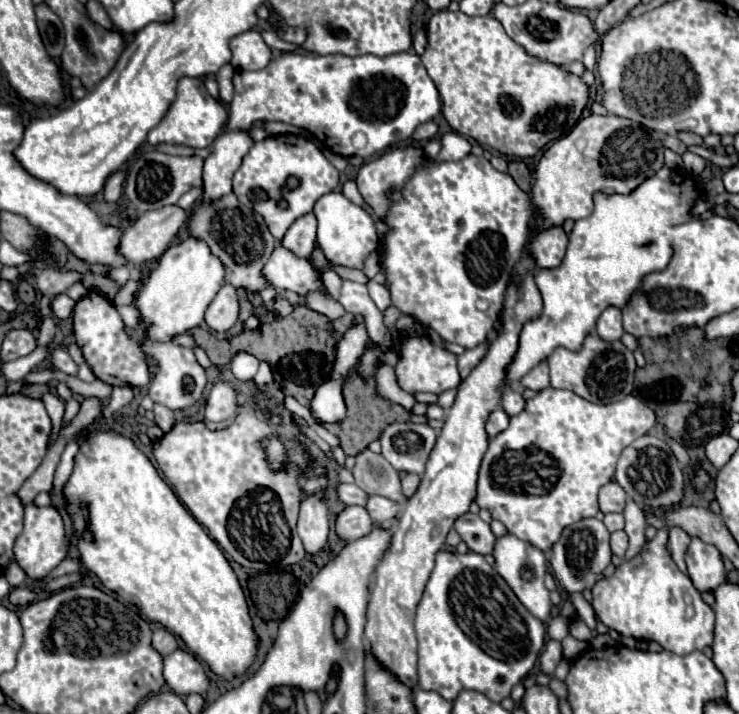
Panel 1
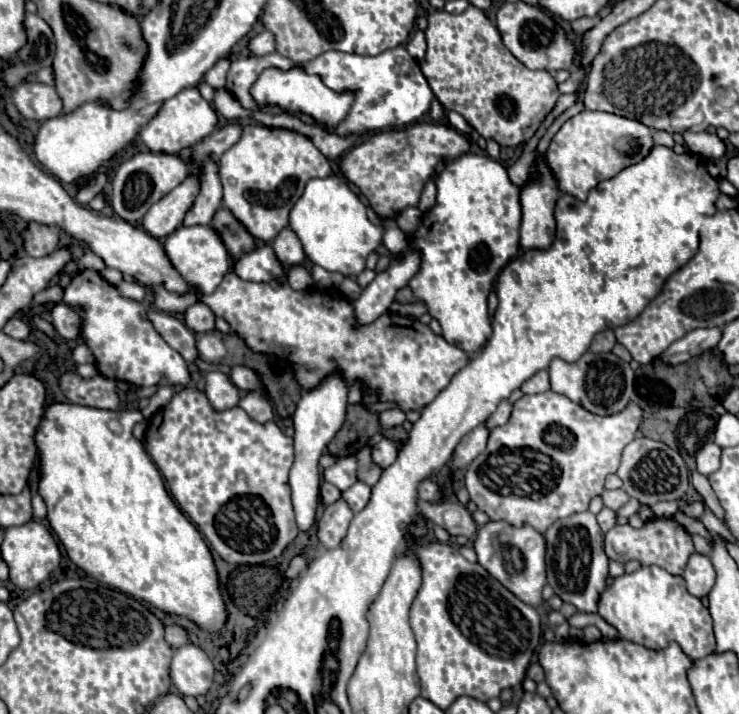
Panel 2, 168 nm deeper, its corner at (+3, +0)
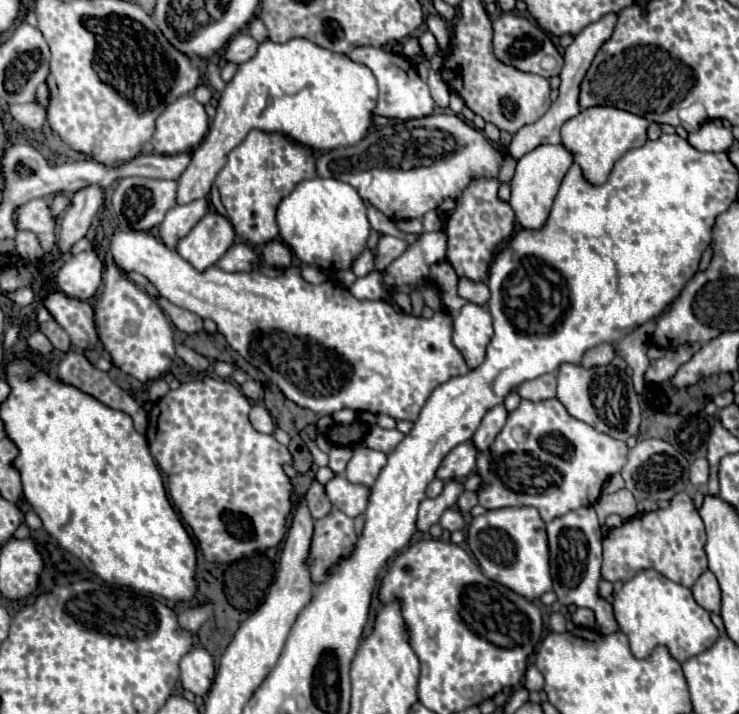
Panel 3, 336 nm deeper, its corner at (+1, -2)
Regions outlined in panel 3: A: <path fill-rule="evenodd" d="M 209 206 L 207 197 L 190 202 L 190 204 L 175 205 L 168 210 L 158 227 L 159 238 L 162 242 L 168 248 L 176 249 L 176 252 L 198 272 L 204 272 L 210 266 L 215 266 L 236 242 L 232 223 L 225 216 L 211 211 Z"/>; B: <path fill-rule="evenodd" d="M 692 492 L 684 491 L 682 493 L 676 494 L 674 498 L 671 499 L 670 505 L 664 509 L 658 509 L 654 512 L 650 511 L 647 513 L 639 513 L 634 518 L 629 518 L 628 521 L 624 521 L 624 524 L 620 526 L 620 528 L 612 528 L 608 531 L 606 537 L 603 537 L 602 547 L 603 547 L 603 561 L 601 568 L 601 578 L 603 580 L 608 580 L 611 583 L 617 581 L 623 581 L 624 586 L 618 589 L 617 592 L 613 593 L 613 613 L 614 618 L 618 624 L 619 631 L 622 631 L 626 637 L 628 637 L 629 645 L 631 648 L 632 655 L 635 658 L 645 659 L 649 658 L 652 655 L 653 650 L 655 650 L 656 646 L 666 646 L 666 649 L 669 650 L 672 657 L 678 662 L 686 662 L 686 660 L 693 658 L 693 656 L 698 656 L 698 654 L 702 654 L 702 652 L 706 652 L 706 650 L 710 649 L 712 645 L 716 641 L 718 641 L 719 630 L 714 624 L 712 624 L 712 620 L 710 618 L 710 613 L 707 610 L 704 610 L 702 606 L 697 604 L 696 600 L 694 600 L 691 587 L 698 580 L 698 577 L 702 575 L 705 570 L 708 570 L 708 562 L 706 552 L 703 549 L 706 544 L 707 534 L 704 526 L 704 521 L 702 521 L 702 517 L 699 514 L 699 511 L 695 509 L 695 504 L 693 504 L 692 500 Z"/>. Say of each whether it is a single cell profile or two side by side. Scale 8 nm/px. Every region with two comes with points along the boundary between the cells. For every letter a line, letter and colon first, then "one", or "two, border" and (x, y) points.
A: two, border (209, 209), (185, 235), (174, 243), (175, 248)
B: two, border (624, 583), (641, 569), (652, 567), (673, 581), (690, 588)

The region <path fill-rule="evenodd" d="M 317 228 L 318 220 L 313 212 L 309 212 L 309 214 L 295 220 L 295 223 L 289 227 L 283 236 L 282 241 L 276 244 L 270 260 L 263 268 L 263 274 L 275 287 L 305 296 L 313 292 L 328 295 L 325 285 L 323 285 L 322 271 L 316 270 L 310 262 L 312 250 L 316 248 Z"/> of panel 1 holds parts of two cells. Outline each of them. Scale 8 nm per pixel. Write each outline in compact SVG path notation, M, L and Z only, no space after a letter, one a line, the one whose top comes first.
M313 212L295 220L283 239L281 245L288 248L296 256L310 259L312 250L316 248L318 220Z
M281 242L271 254L263 268L263 274L275 287L287 289L300 295L308 295L313 292L328 295L323 285L322 271L310 262L310 259L296 256L288 248L284 248Z

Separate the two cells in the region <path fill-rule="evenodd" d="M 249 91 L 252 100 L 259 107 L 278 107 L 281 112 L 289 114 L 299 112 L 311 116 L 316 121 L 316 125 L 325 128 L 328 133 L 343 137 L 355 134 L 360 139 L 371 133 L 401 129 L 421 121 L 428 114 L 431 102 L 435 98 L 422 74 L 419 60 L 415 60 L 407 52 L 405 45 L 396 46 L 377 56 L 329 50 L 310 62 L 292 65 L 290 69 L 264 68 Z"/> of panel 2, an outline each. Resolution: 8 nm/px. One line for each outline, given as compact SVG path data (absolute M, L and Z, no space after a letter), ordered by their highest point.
M405 45L396 46L377 56L329 50L302 65L309 73L320 76L331 90L350 90L355 93L355 100L346 119L336 128L327 129L328 133L343 137L355 134L362 139L371 133L401 129L414 124L428 114L435 98L422 74L419 60L415 60L407 52Z
M302 64L292 65L290 69L268 67L262 70L256 82L249 89L252 100L259 107L278 107L281 112L299 112L311 116L316 125L326 130L336 128L342 120L346 119L355 100L355 93L350 90L334 91L324 84L322 78L316 73L309 73Z

